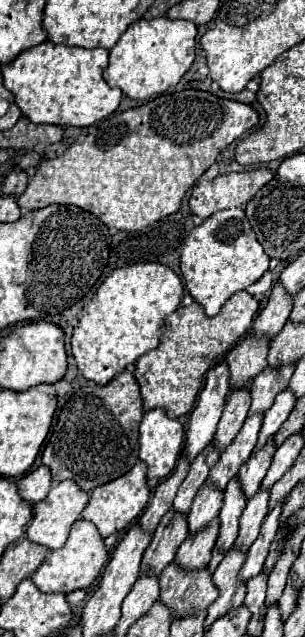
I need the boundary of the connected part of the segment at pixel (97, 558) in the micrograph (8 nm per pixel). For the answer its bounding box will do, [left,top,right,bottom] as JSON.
[32,519,108,593]

